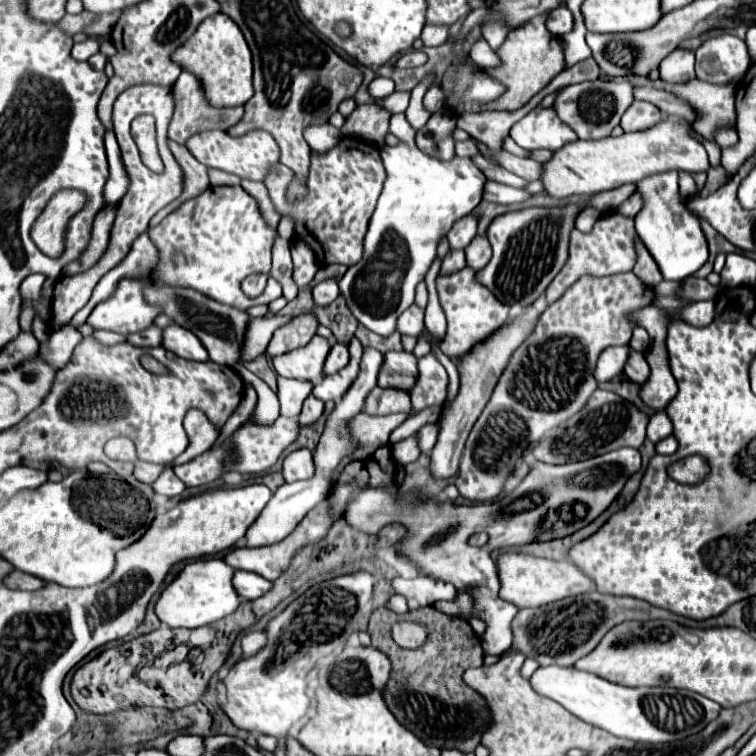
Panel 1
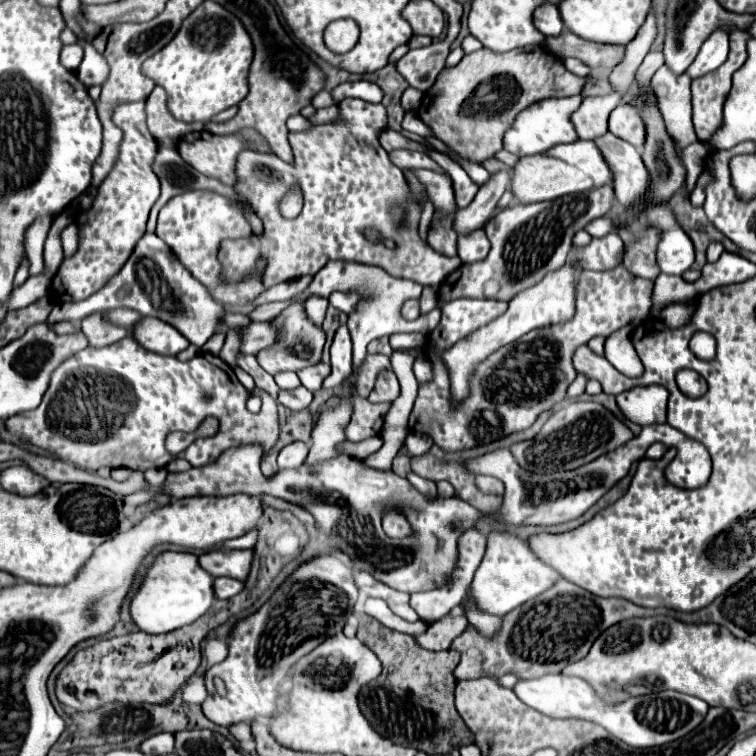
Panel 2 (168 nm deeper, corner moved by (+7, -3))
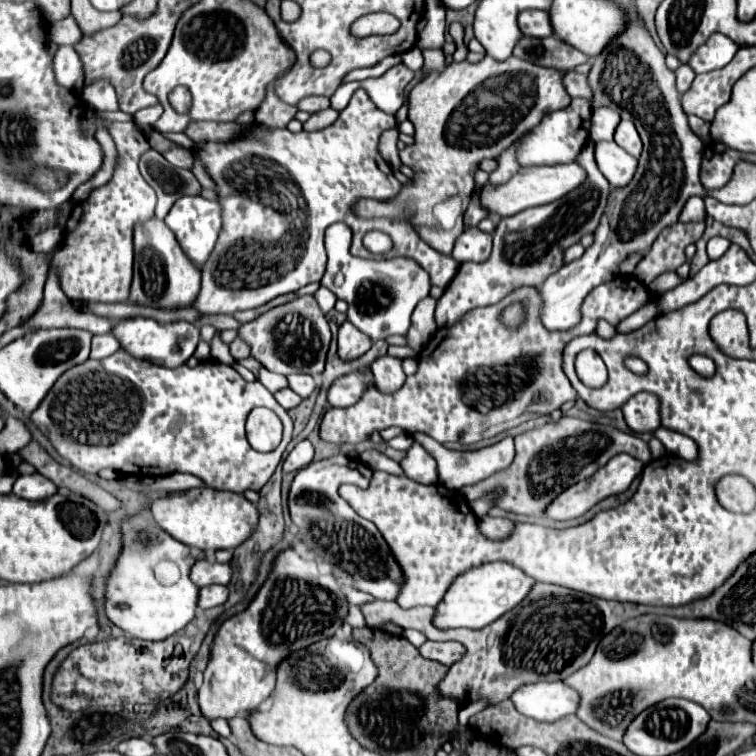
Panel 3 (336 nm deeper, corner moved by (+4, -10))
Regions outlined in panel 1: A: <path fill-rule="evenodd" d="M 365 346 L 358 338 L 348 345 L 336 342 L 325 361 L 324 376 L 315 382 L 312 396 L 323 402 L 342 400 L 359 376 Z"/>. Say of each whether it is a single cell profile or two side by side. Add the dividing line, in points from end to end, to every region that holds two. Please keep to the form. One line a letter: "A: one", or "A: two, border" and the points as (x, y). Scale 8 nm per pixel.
A: two, border (348, 345), (348, 362), (337, 372), (324, 376)

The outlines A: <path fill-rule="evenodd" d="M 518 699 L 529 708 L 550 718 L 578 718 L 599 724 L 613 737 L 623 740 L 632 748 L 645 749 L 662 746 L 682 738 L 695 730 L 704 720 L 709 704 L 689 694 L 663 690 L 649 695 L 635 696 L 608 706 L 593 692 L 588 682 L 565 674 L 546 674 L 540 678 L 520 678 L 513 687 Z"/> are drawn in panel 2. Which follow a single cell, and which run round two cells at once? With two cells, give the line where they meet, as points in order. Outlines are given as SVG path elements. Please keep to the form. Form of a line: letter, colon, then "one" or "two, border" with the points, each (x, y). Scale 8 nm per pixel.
A: one

